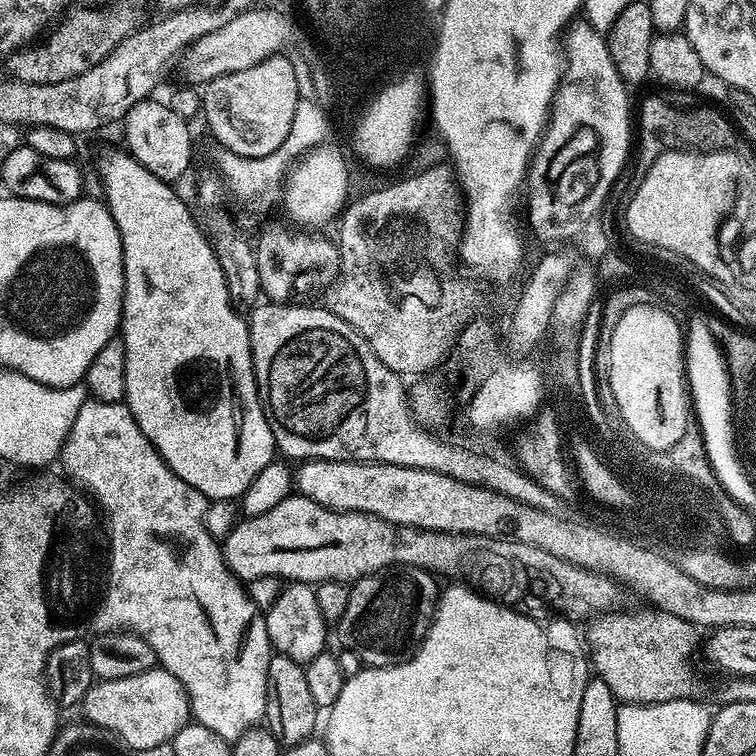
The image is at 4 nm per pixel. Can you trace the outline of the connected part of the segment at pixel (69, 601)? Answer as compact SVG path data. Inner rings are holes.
M91 398L85 399L82 410L78 410L78 418L74 418L74 426L68 431L64 445L60 447L58 460L59 463L64 463L64 472L69 480L64 476L53 475L51 477L57 490L64 492L63 498L65 499L53 511L50 534L59 542L64 540L60 544L61 550L64 551L64 561L61 562L56 576L47 577L46 586L40 591L45 620L59 621L61 625L64 623L68 627L67 635L72 638L95 638L106 632L123 631L133 632L134 635L142 637L154 650L157 665L170 674L174 674L178 682L182 682L190 701L190 712L195 723L214 730L214 734L218 734L224 740L235 742L245 729L259 721L256 719L264 716L264 707L268 704L268 667L272 661L274 649L266 634L266 622L262 618L256 620L256 640L244 640L252 628L252 619L258 616L258 609L248 597L247 587L228 568L217 537L212 536L208 532L207 525L204 524L204 515L207 514L210 503L208 497L194 490L194 486L182 482L182 478L178 478L178 474L170 470L168 463L162 459L155 446L146 438L146 434L142 434L134 414L124 402L111 404Z

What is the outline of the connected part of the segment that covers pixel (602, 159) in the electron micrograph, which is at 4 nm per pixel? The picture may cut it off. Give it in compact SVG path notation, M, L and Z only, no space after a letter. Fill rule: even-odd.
M586 22L573 23L571 27L563 33L562 36L562 75L559 77L559 83L555 86L555 95L551 98L550 111L547 113L546 123L543 125L543 131L536 141L534 151L530 157L528 171L526 173L526 196L536 196L536 198L546 198L550 202L550 206L576 206L582 200L590 198L590 194L600 192L600 197L607 201L609 199L612 183L620 176L620 171L624 168L624 163L629 163L630 149L634 144L634 124L628 121L628 93L624 80L615 70L615 66L611 61L610 50L607 49L607 42L601 33L596 32Z

